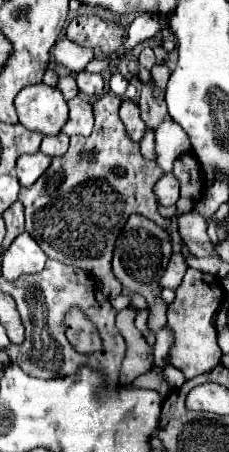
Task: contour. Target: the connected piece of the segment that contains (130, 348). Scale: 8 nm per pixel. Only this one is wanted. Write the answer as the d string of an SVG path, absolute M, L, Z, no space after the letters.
M129 308L117 314L117 328L127 344L123 366L119 372L119 384L129 384L139 374L145 374L153 368L153 348L145 342L143 334L135 328L133 320L135 320L135 312Z

